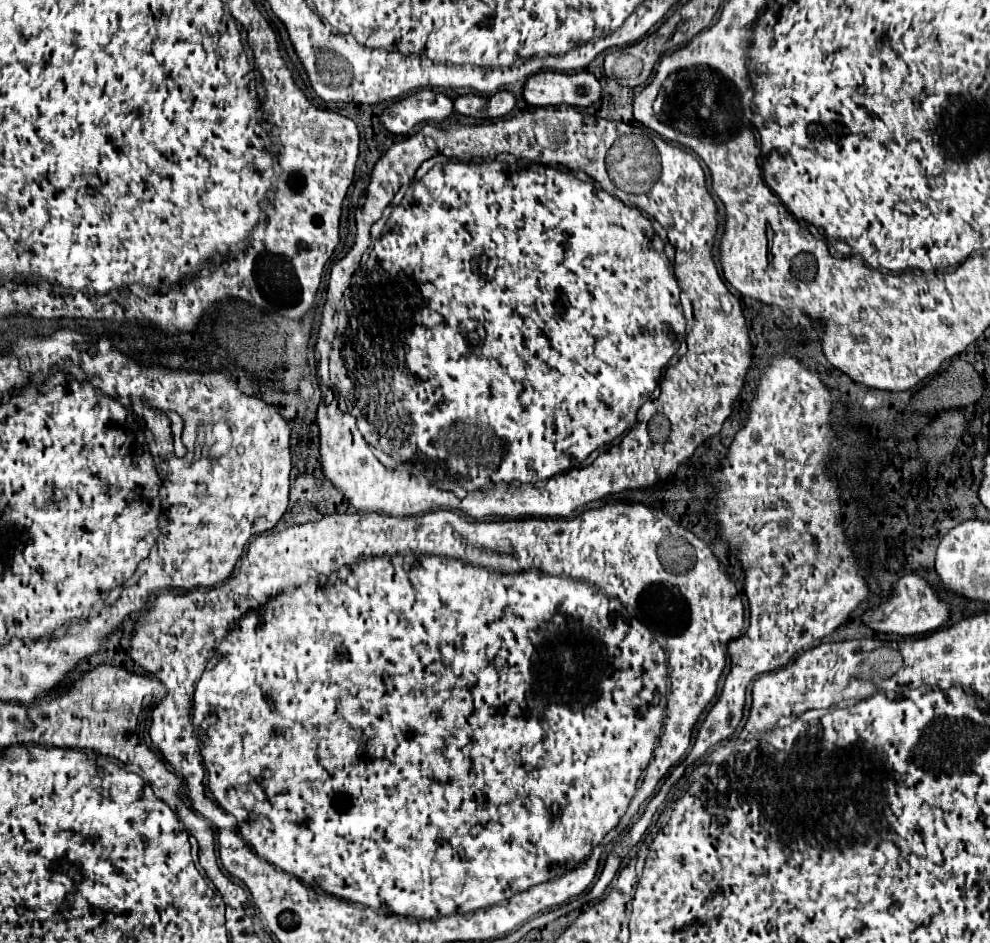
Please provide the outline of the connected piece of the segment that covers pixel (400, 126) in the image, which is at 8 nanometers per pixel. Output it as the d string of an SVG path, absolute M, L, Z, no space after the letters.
M417 91L415 95L391 105L383 113L383 125L395 133L395 135L405 135L409 133L417 123L423 121L435 121L441 123L453 113L453 101L435 91Z

